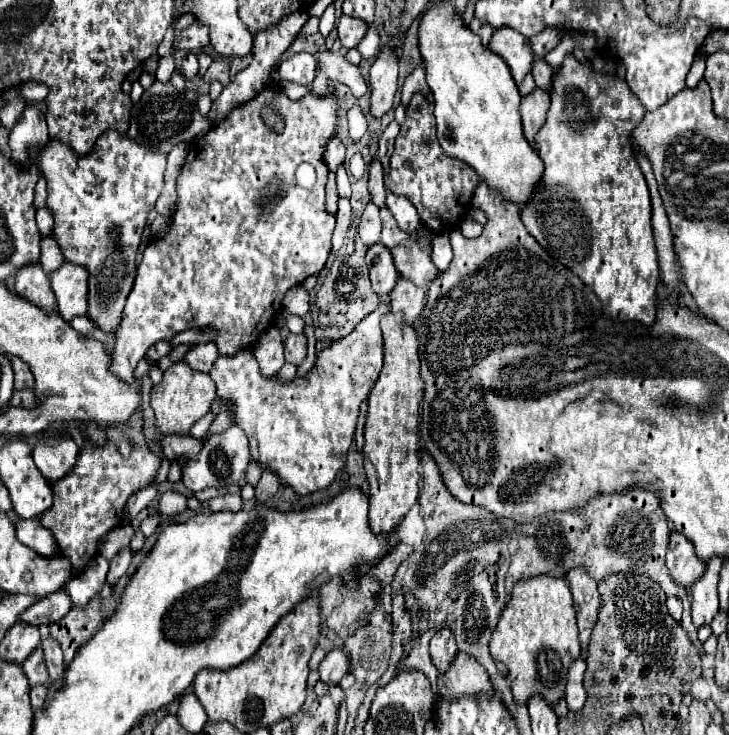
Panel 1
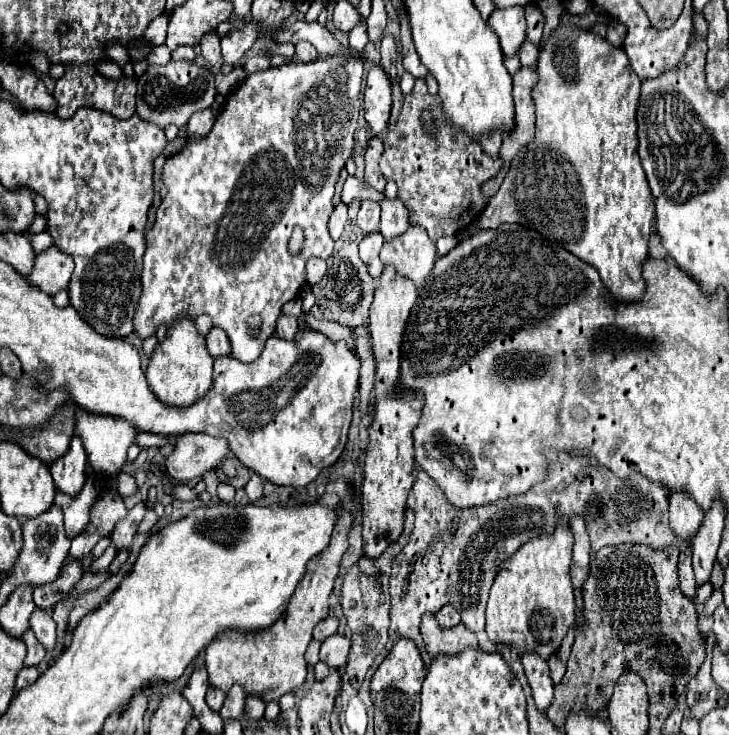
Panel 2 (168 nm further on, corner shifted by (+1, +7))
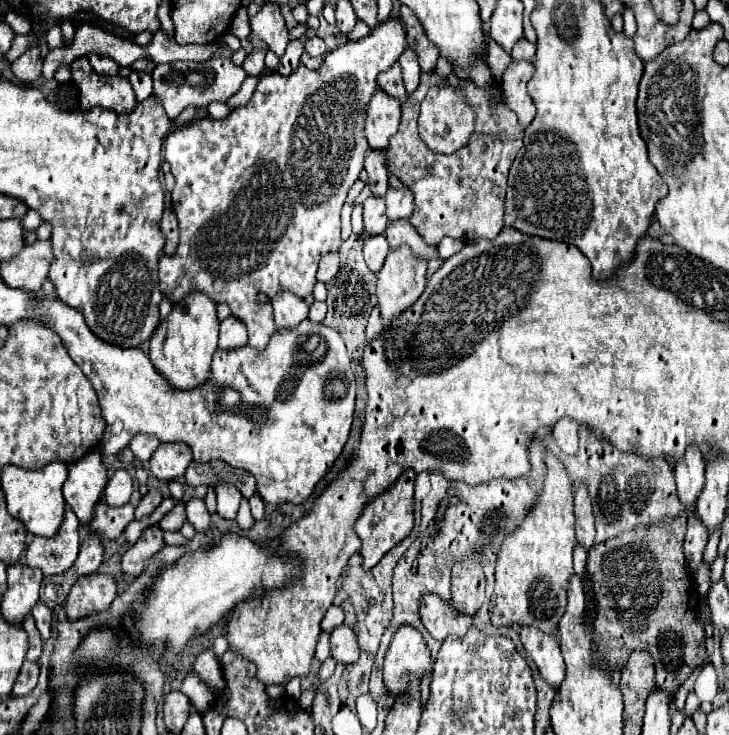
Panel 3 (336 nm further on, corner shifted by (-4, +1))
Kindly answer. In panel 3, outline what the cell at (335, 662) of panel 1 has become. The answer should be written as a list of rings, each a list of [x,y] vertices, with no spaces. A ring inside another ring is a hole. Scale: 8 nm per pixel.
[[[342,625],[338,629],[332,631],[330,635],[330,647],[332,647],[332,657],[336,659],[336,663],[342,663],[342,665],[352,665],[354,661],[358,661],[358,655],[360,655],[360,649],[358,649],[358,643],[356,643],[356,635],[350,627]]]

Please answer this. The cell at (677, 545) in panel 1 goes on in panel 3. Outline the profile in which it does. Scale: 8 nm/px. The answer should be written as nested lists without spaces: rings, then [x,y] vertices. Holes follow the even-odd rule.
[[[690,447],[684,455],[674,465],[676,473],[676,487],[678,487],[678,499],[684,505],[686,511],[694,511],[698,495],[702,493],[704,487],[704,459],[696,447]]]

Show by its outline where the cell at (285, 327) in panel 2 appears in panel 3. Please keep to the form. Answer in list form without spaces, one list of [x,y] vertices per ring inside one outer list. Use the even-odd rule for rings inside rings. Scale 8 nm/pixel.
[[[284,291],[274,297],[274,321],[278,329],[294,329],[308,317],[308,305],[304,299]]]

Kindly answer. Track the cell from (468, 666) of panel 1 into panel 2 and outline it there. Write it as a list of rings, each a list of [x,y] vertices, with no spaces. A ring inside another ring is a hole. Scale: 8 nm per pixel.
[[[433,613],[423,615],[421,635],[423,635],[423,641],[425,641],[431,657],[435,657],[437,653],[459,653],[461,649],[465,649],[469,645],[477,645],[475,633],[469,631],[463,623],[455,625],[451,629],[445,629],[437,623]]]

